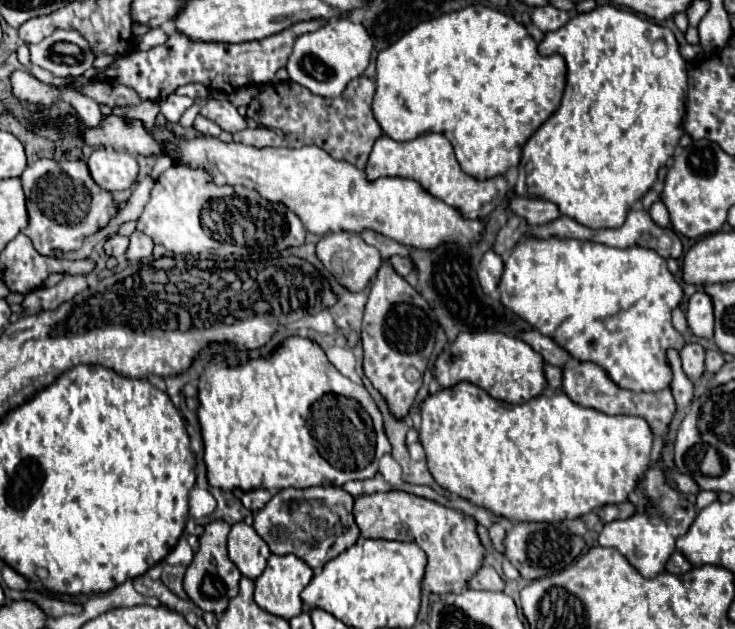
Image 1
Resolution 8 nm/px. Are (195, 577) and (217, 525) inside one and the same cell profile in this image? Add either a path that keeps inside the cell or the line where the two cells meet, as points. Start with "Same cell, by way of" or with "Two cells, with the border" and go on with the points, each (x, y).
Same cell, by way of (212, 541)

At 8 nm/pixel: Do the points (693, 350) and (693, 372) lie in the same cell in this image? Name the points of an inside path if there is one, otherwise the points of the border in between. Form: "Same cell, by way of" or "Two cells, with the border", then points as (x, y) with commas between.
Same cell, by way of (693, 360)

